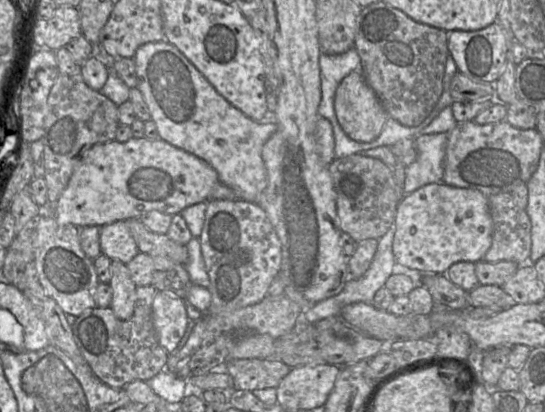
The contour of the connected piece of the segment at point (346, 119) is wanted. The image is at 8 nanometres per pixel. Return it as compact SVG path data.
M361 71L349 73L340 82L334 100L336 116L343 131L358 142L371 142L381 133L389 115Z

